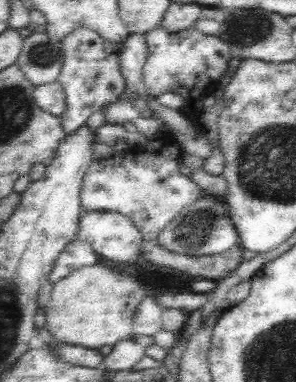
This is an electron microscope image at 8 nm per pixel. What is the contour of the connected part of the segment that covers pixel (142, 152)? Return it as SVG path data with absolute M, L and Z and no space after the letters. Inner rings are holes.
M156 133L126 157L111 156L93 160L81 181L83 210L120 213L129 219L144 241L156 241L157 235L184 209L204 196L203 191L180 173L186 150L172 133Z

